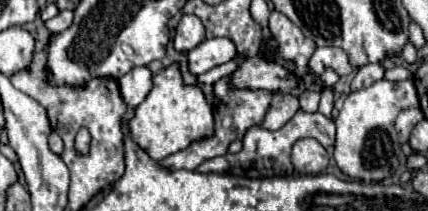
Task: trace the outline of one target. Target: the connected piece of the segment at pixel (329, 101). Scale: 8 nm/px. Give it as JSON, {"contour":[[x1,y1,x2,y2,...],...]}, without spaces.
{"contour":[[323,88,323,96,321,96,319,110,325,112,325,116,329,120,333,120,333,116,331,116,331,110,333,110,333,92,331,92,331,88]]}

